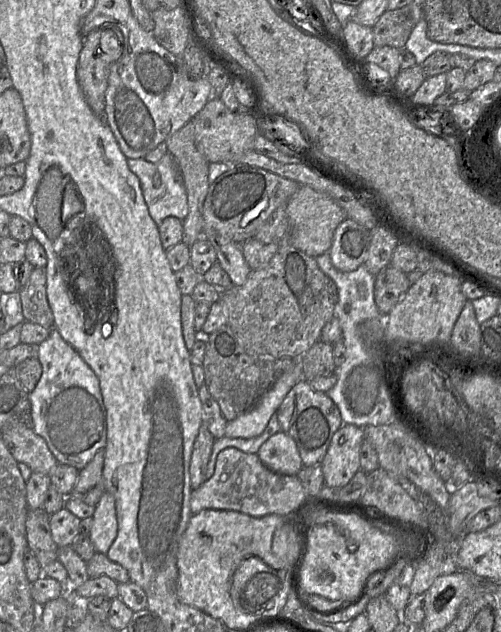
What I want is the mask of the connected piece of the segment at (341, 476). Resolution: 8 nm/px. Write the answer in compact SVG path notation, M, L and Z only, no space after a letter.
M342 425L333 435L320 464L324 484L343 488L360 470L360 448L365 440L363 428Z

